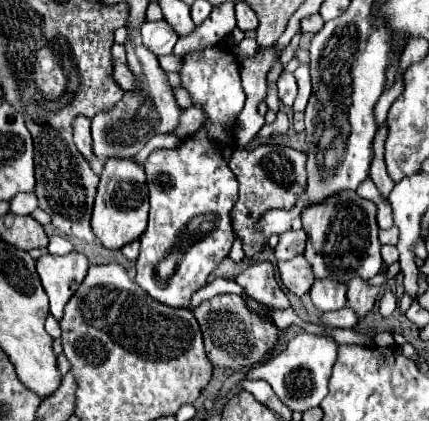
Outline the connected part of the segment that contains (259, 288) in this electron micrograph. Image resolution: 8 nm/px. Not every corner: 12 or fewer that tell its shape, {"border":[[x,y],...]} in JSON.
{"border":[[268,261],[250,265],[234,281],[270,309],[290,307]]}

